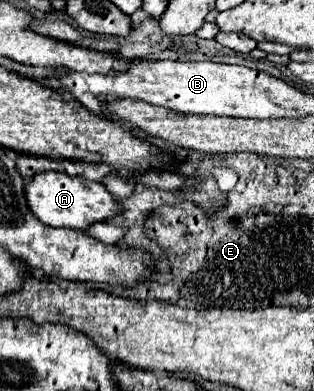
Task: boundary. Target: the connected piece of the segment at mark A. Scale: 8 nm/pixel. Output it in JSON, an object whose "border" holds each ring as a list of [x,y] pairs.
{"border":[[[58,171],[36,173],[32,181],[24,185],[24,195],[26,195],[28,209],[34,213],[34,217],[50,227],[86,229],[88,225],[110,219],[120,211],[120,205],[116,205],[114,197],[106,191],[102,183],[88,181],[82,177],[70,177]]]}

